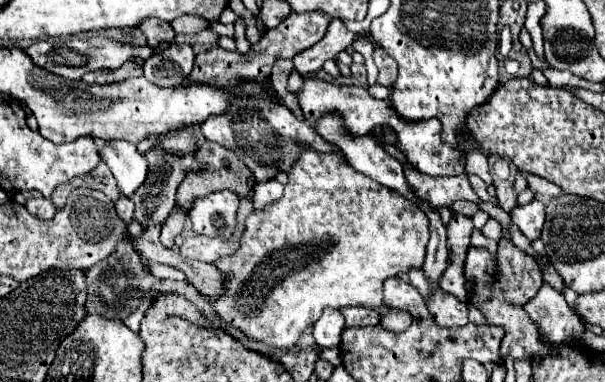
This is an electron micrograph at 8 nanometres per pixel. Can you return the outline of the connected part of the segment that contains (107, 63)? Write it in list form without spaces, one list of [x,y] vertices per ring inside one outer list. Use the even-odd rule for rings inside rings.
[[[65,37],[65,39],[51,39],[51,41],[37,41],[25,53],[35,61],[35,65],[49,69],[51,73],[57,73],[59,77],[65,77],[69,81],[79,81],[87,71],[97,71],[97,69],[115,69],[121,67],[125,61],[133,57],[147,59],[153,55],[153,47],[137,47],[137,45],[127,45],[121,41],[111,41],[111,39],[77,39],[77,37]],[[89,41],[101,41],[101,47],[93,47]]]

